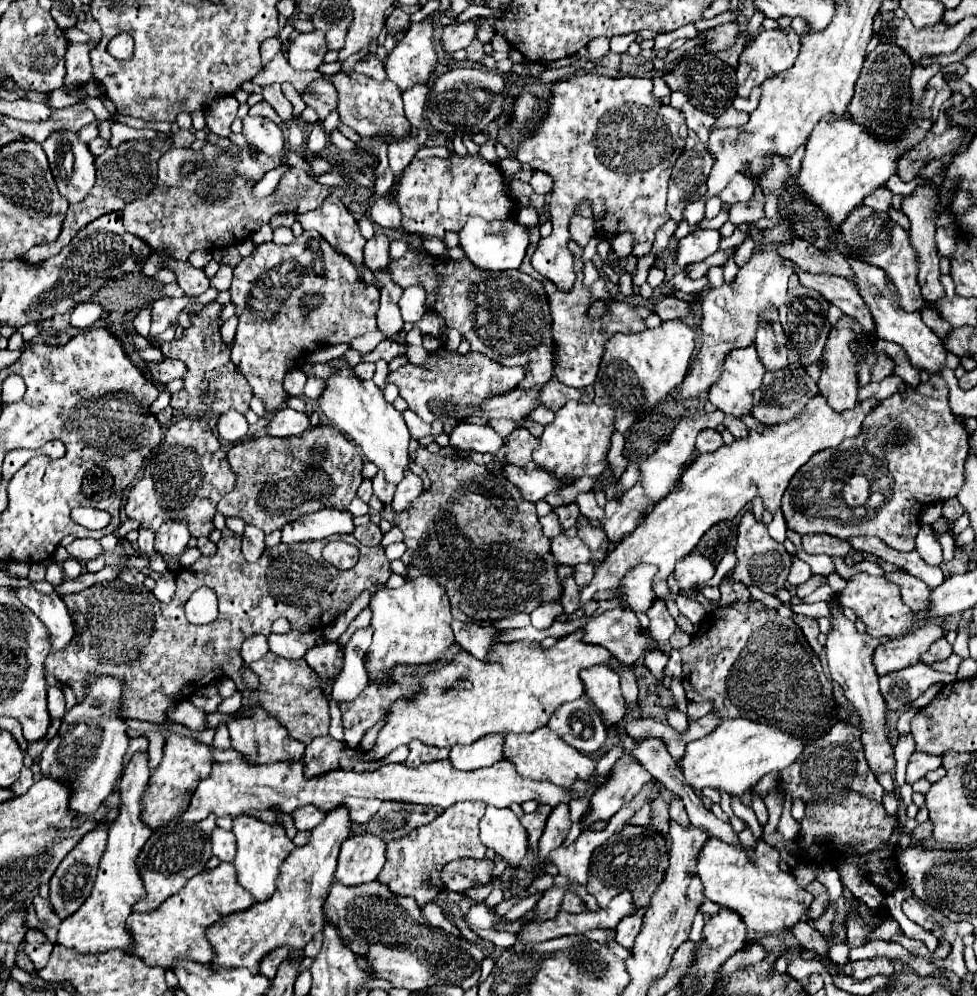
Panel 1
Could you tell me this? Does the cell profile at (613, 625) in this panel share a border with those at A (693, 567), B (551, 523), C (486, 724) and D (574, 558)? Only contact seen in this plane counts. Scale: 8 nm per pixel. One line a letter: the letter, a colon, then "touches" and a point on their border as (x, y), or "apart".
A: apart
B: apart
C: touches (595, 644)
D: apart

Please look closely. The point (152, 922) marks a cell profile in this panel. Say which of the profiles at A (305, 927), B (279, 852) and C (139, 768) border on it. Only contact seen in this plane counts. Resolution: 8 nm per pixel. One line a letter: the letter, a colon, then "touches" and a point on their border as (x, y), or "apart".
A: touches (213, 925)
B: touches (241, 885)
C: touches (129, 932)

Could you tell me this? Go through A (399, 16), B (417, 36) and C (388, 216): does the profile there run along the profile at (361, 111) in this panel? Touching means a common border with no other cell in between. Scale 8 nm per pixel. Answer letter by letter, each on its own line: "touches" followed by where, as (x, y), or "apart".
A: apart
B: touches (394, 84)
C: apart

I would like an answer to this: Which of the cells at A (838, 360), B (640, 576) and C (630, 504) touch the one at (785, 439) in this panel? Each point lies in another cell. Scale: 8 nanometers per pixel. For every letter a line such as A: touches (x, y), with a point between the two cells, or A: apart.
A: touches (833, 408)
B: touches (652, 576)
C: touches (623, 538)

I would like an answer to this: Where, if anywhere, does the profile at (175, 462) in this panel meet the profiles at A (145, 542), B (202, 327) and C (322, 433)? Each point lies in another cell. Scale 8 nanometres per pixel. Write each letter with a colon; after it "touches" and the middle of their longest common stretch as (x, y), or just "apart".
A: touches (148, 527)
B: touches (194, 415)
C: touches (234, 480)

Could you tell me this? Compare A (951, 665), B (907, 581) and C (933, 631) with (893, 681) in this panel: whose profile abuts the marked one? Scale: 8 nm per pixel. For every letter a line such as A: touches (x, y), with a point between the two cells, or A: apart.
A: touches (938, 671)
B: apart
C: touches (899, 669)

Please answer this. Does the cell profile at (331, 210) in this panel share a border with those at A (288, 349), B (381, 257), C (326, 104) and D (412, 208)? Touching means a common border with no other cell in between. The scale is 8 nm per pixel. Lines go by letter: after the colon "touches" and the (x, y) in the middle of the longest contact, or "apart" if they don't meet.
A: touches (332, 246)
B: touches (362, 253)
C: apart
D: apart

